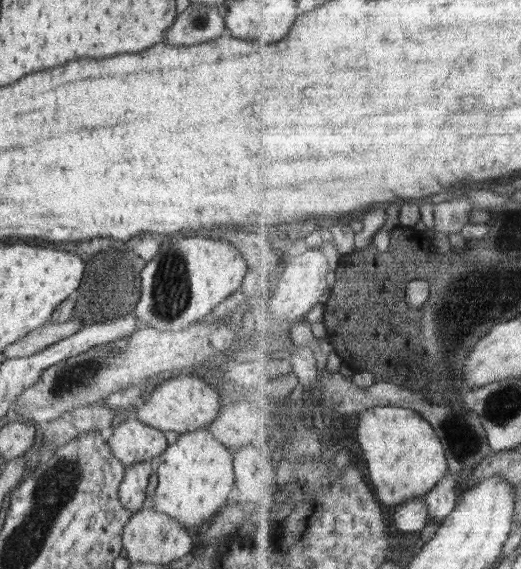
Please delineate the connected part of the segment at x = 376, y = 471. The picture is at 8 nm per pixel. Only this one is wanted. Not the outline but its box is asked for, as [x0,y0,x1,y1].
[358,405,452,509]

